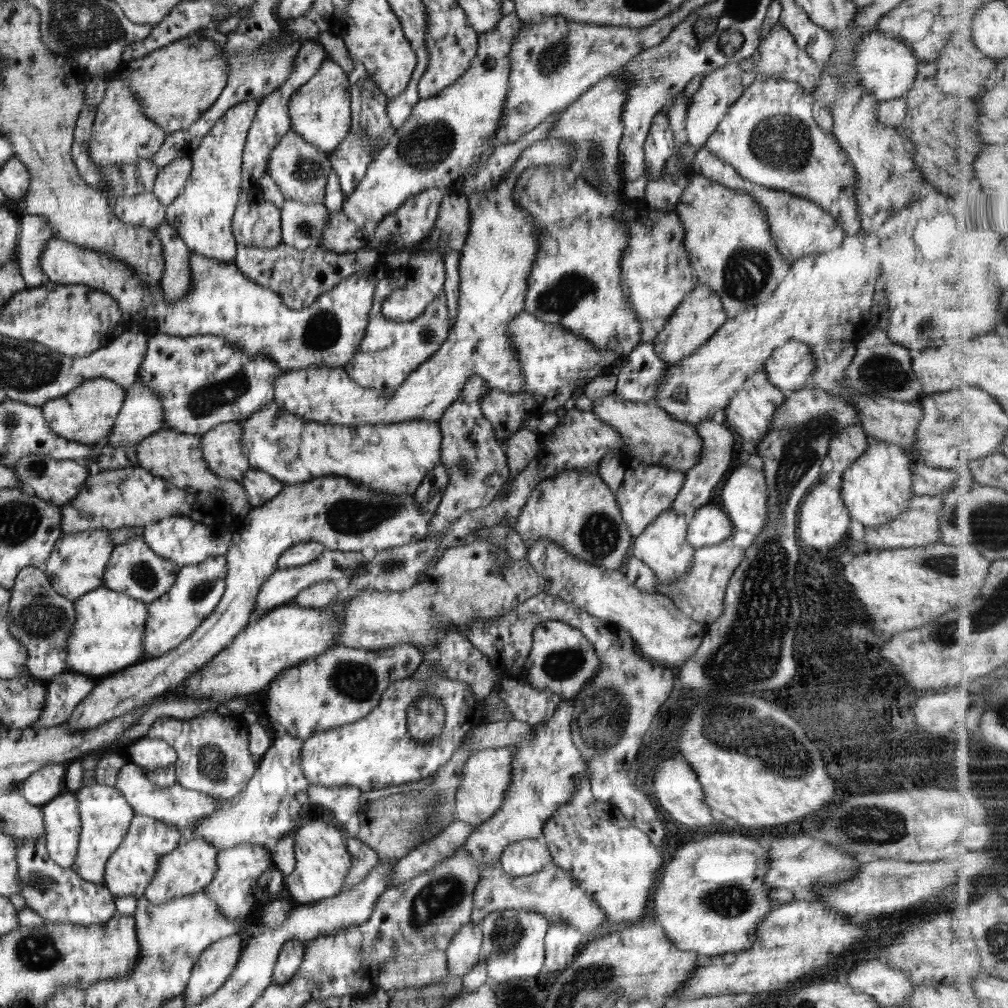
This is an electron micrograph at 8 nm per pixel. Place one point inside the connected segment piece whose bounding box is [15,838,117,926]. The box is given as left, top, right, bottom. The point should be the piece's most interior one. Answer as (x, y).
(58, 895)

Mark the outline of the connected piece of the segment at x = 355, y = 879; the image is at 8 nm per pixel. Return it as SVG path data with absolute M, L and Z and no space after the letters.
M357 837L346 838L346 849L350 854L351 867L347 871L342 889L351 888L361 882L367 876L367 872L378 862L376 852L366 847L366 844Z

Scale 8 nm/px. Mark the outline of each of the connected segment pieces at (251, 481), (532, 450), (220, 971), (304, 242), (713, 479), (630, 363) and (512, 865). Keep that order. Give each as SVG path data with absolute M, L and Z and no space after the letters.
M249 467L239 481L243 485L245 494L248 496L248 503L252 507L266 503L281 490L283 485L276 478L253 467Z
M522 427L512 432L506 440L505 456L508 466L508 480L515 476L529 461L535 459L540 450L537 434Z
M238 934L216 940L206 947L191 967L187 984L181 992L185 1006L195 1006L202 998L213 994L231 974L241 950Z
M284 199L280 206L281 243L297 250L317 247L326 225L326 213L320 205L308 207L300 201Z
M711 418L703 419L696 424L696 429L702 440L699 458L694 466L689 468L689 470L683 471L683 484L670 506L674 512L687 518L690 518L699 507L708 503L713 486L721 480L721 476L723 476L727 470L727 466L729 466L729 460L731 460L731 445L733 444L734 433L724 421L715 422L715 420Z
M651 341L638 343L616 373L615 395L624 401L655 405L655 391L663 379L666 365L655 354Z
M527 838L508 844L499 860L503 873L512 878L540 872L551 862L550 852L540 838Z

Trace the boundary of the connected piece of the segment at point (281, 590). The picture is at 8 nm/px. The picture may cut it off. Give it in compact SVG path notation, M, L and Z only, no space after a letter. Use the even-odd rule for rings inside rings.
M324 550L319 556L310 563L302 564L298 567L286 569L275 569L264 581L260 584L259 592L255 597L254 609L251 611L248 622L255 622L261 615L275 607L285 605L285 602L291 600L303 588L311 586L321 580L339 580L339 578L349 577L362 564L362 556L360 552L355 551L332 551Z

